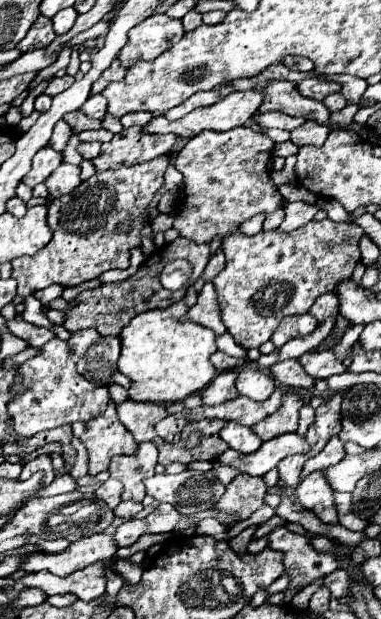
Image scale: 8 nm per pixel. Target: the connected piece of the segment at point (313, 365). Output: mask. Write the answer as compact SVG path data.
M311 351L311 353L301 355L297 361L315 379L327 379L331 375L347 371L333 351Z

